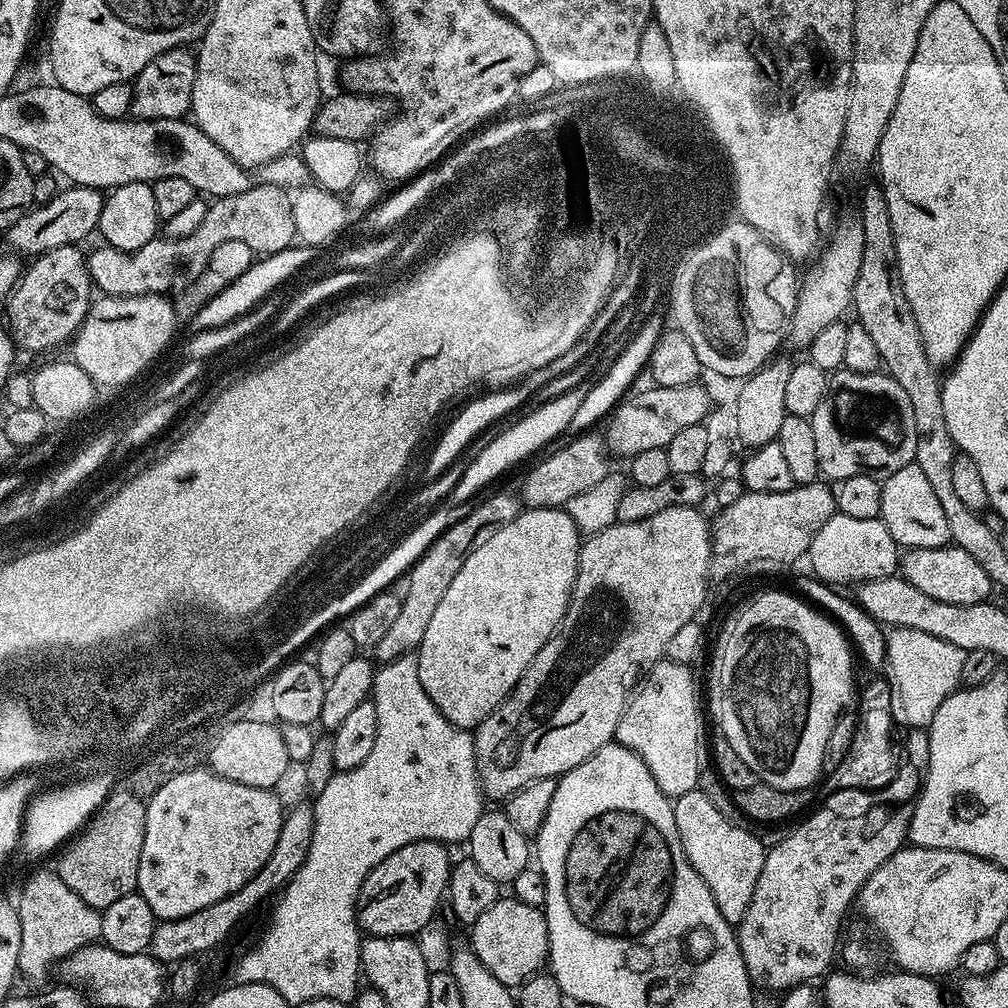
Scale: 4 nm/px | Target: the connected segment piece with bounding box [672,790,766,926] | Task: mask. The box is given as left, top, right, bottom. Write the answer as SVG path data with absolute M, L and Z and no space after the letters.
M699 790L675 797L672 809L690 866L694 866L702 882L710 886L710 894L714 894L722 918L726 918L728 924L739 926L754 898L758 874L762 874L766 844L752 830L734 826L734 822L722 818L718 806L714 806L714 802Z

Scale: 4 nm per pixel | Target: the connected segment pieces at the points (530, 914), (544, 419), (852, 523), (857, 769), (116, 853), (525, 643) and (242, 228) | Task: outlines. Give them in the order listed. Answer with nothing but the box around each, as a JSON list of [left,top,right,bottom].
[[470,898,548,989],[447,378,592,505],[806,511,902,586],[819,676,897,797],[54,790,146,910],[416,508,582,730],[87,182,297,296]]

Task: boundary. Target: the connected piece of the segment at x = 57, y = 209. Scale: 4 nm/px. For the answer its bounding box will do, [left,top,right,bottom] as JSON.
[6,187,105,258]

